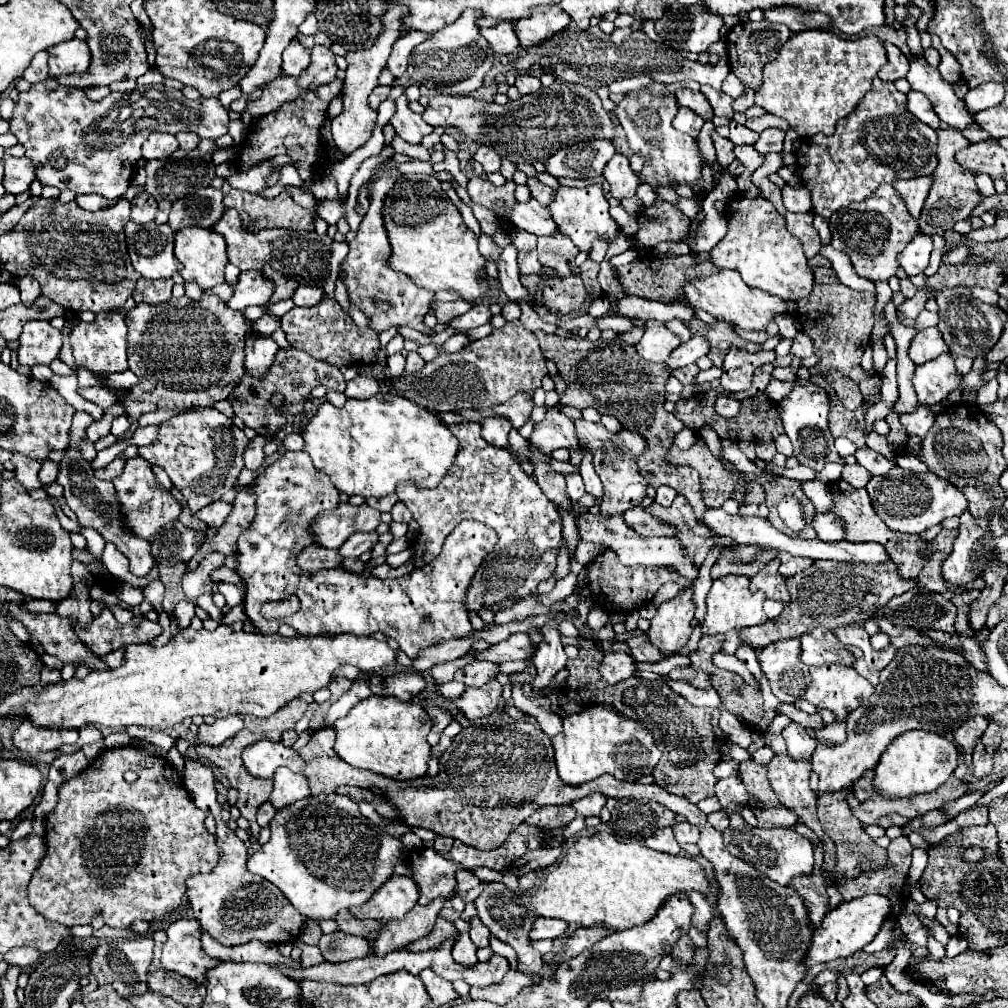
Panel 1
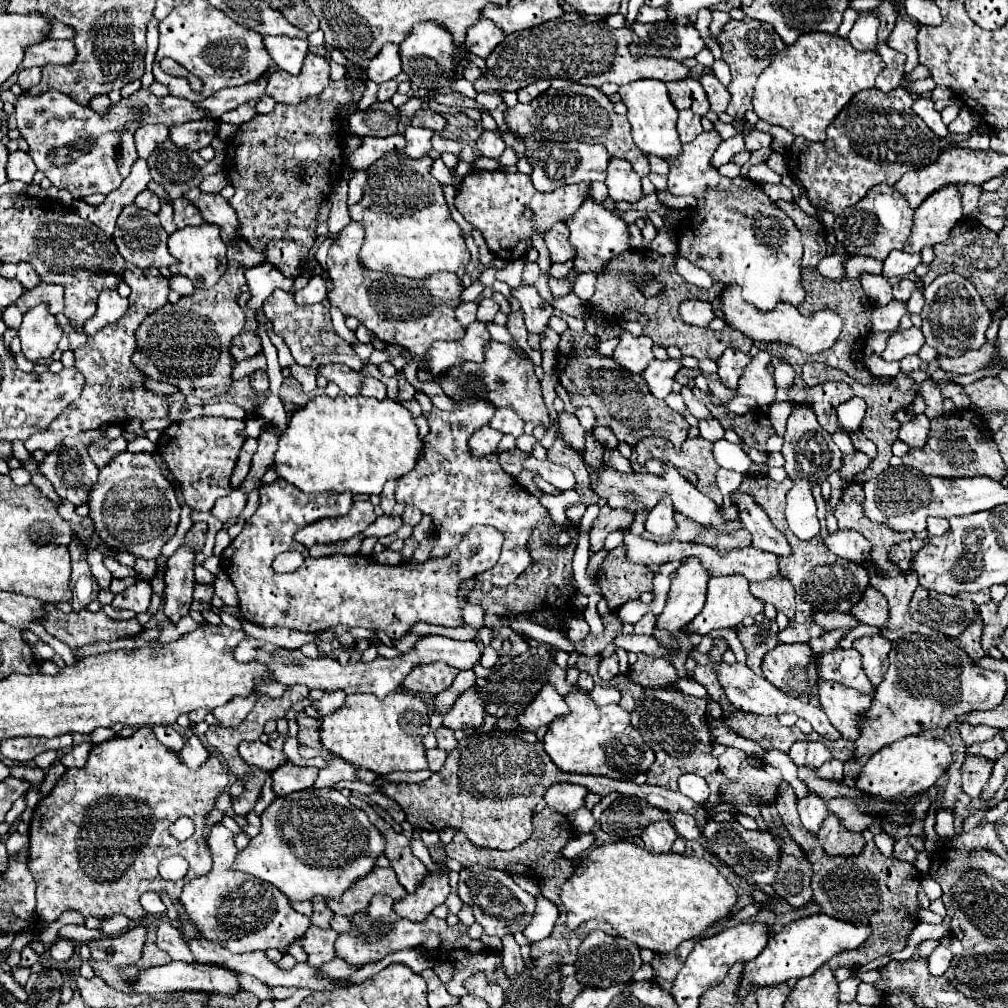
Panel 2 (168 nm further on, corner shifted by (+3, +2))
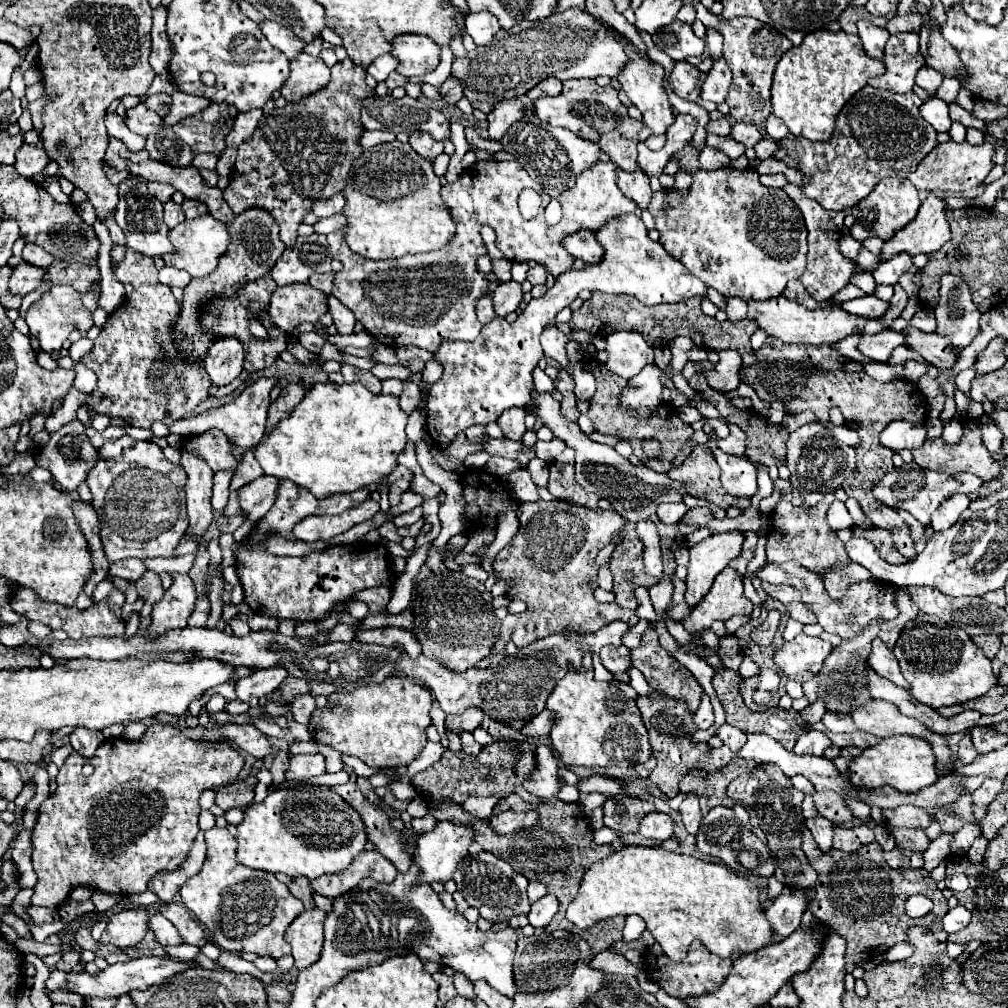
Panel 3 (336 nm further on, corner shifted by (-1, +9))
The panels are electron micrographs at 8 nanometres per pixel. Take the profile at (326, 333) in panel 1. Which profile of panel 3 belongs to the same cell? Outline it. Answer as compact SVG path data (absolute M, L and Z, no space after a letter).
M291 284L277 288L271 296L269 316L285 332L293 332L299 322L317 322L327 312L327 296L311 284Z

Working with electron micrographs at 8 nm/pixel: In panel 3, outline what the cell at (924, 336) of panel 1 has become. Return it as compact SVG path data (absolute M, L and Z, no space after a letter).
M883 330L883 332L877 332L877 334L863 332L861 340L857 344L857 350L869 360L887 362L893 348L897 348L899 344L903 344L901 332L893 332L893 330Z

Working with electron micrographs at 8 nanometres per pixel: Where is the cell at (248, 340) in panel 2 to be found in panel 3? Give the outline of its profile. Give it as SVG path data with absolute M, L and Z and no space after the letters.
M239 340L215 342L207 352L205 368L213 386L227 386L243 370L243 344Z

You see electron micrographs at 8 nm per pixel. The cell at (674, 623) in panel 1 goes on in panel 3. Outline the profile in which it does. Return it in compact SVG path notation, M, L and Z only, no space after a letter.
M715 532L713 536L691 546L689 574L687 574L687 592L685 600L689 606L695 606L711 588L715 576L741 554L745 532Z

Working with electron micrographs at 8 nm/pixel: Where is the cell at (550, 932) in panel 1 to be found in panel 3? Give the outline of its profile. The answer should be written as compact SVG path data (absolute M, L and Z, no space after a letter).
M551 894L539 898L535 904L531 904L531 912L527 914L529 924L531 924L533 928L543 928L543 926L547 926L547 924L551 922L551 918L555 916L555 912L557 912L557 904L559 904L557 898L551 896Z

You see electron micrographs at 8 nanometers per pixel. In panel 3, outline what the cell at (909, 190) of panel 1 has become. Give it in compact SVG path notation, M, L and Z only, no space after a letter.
M945 142L945 144L937 144L927 156L925 160L917 166L915 172L911 172L911 176L907 176L917 190L927 190L927 192L933 192L933 190L953 190L953 192L967 192L979 184L983 184L985 176L991 172L993 168L993 162L991 162L991 156L995 154L993 146L983 142L979 146L971 146L969 142Z

